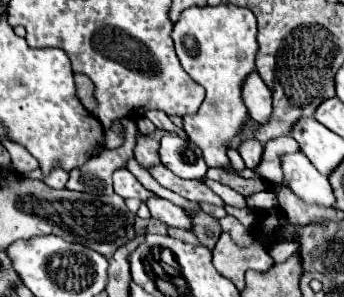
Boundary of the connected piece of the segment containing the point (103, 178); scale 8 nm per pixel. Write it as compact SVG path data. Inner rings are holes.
M120 119L124 129L124 145L122 149L102 151L98 157L88 159L84 165L70 171L70 179L66 183L68 189L92 193L92 195L112 195L112 173L120 167L126 167L126 161L132 157L132 149L136 145L136 123L128 123L128 119Z

